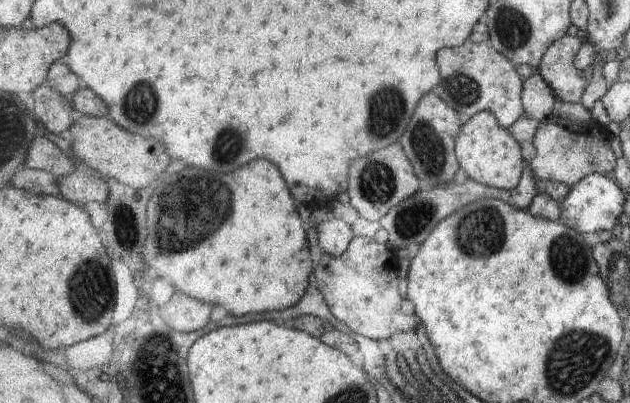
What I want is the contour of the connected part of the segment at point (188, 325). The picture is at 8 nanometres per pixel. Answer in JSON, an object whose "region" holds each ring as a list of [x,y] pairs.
{"region":[[[176,293],[168,305],[160,307],[164,321],[180,333],[204,329],[212,319],[212,311],[214,311],[212,305],[198,301],[186,293]]]}

